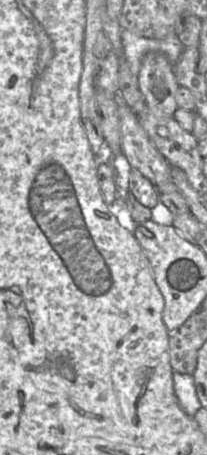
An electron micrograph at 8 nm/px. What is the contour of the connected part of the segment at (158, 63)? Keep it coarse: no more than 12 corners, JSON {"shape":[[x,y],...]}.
{"shape":[[146,54],[137,78],[146,105],[174,117],[180,86],[168,58]]}

